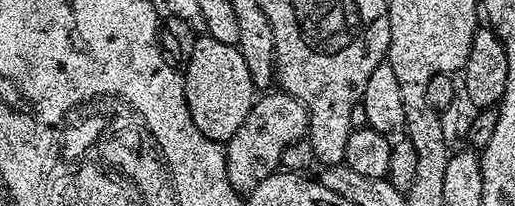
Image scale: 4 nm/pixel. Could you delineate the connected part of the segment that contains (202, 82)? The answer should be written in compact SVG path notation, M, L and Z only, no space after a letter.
M208 36L195 37L192 56L184 67L184 81L186 103L192 112L192 120L196 120L196 128L200 128L200 132L213 142L224 144L236 136L236 128L244 124L256 97L248 64L244 64L244 56L240 56L238 47L220 44L220 40L212 40Z

